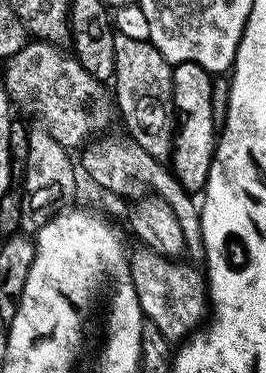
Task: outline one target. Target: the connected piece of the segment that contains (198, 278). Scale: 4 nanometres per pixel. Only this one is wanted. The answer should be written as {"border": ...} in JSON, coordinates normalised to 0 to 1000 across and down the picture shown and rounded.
{"border":[[[511,668],[481,697],[504,786],[519,786],[519,818],[545,858],[594,871],[609,903],[635,914],[677,914],[718,898],[771,863],[789,834],[771,740],[718,713],[733,716],[718,702],[628,694],[553,668]]]}

